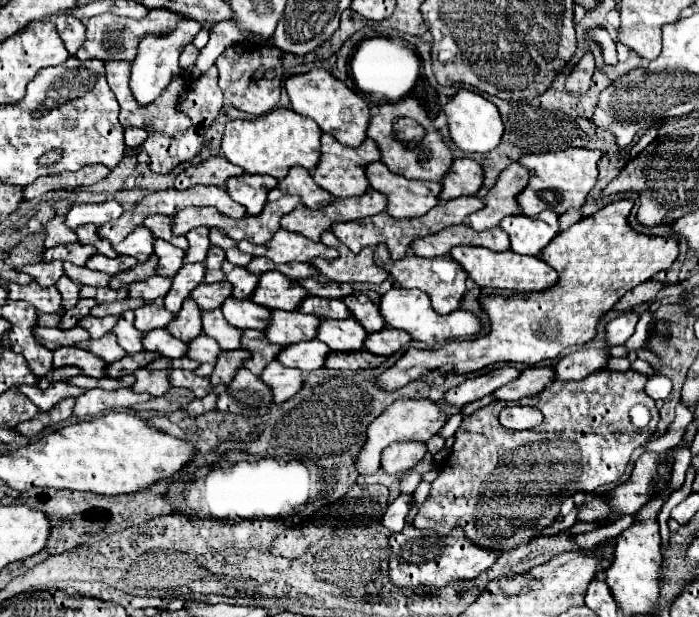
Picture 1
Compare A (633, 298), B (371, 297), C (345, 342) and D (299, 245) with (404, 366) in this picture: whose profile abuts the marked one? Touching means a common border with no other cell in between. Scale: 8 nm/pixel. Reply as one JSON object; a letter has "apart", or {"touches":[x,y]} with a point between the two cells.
{"A":{"touches":[631,289]},"B":"apart","C":"apart","D":"apart"}

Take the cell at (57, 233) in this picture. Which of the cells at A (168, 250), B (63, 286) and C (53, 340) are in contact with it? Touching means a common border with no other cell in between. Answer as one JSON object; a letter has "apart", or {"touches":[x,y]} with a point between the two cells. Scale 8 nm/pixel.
{"A":"apart","B":"apart","C":"apart"}

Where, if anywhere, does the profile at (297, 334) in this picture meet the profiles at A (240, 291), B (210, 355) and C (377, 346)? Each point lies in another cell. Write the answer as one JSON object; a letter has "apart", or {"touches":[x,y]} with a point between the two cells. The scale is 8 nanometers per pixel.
{"A":"apart","B":"apart","C":"apart"}

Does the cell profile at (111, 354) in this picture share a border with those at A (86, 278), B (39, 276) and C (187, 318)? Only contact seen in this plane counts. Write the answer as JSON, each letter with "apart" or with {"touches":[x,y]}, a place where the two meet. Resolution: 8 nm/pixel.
{"A":"apart","B":"apart","C":"apart"}

